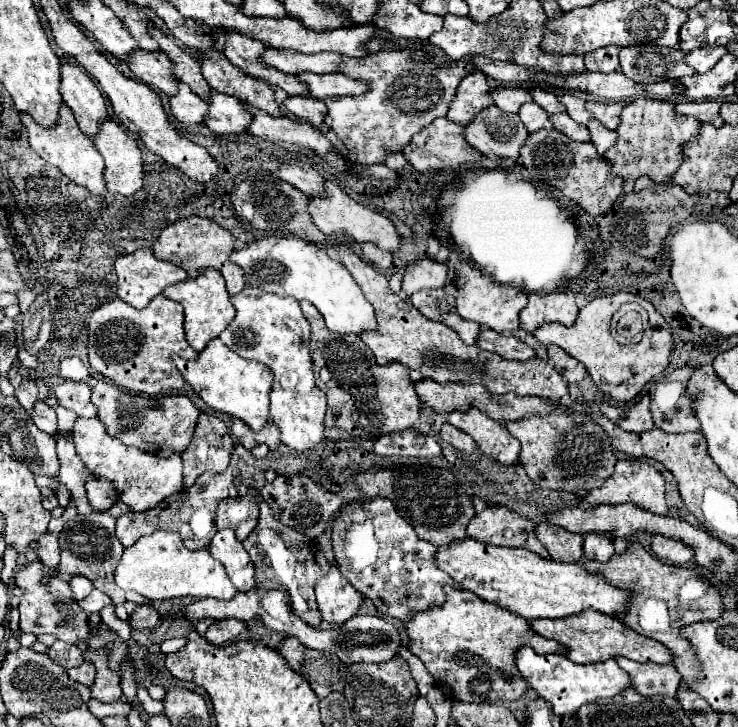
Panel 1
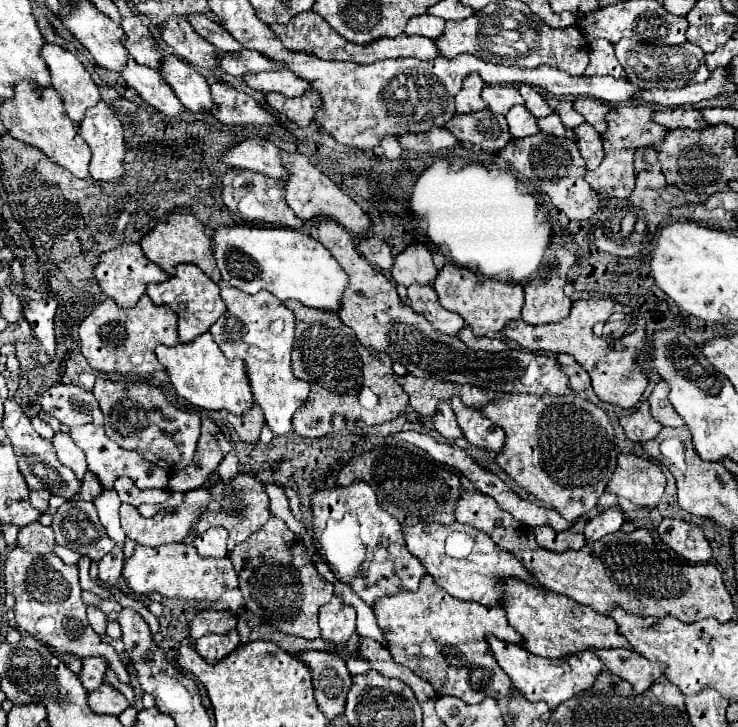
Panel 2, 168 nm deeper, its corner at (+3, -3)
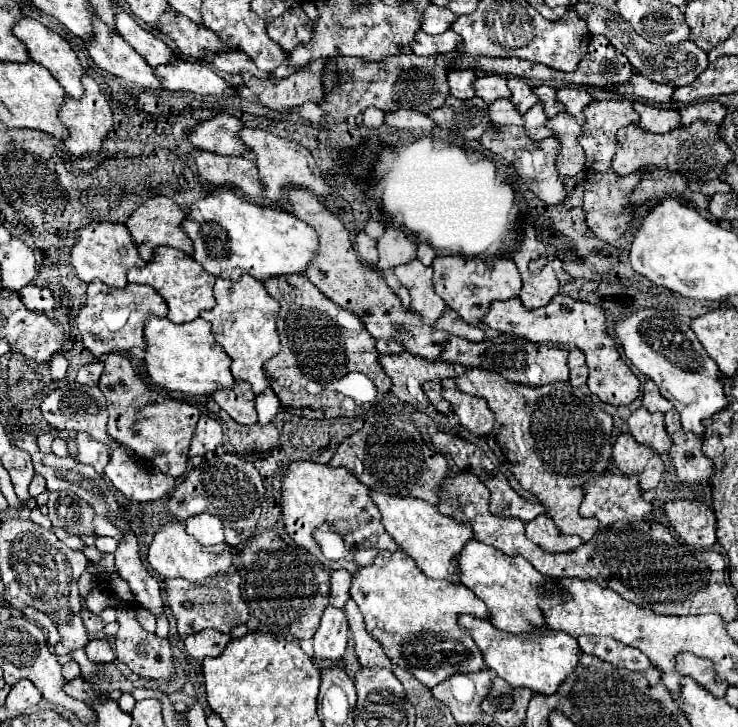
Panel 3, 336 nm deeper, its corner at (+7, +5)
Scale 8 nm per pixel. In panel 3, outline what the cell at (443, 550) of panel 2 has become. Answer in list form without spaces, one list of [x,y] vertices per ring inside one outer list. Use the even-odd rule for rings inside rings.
[[[371,492],[371,498],[381,512],[381,522],[389,536],[403,548],[407,556],[415,560],[415,564],[421,568],[421,572],[425,572],[425,576],[461,584],[461,578],[457,576],[457,564],[453,564],[453,556],[457,556],[465,540],[475,538],[473,530],[469,528],[469,522],[449,518],[441,514],[437,506],[431,506],[425,500],[417,498],[399,498],[381,492]]]

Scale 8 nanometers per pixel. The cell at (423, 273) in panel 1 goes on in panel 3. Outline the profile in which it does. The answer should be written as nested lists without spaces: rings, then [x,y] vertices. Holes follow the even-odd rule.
[[[387,228],[387,232],[379,238],[379,270],[393,270],[395,266],[413,262],[417,258],[417,244],[413,244],[401,230]]]

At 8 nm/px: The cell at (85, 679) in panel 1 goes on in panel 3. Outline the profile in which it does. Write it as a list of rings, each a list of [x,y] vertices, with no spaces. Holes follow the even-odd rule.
[[[91,640],[85,646],[87,658],[95,664],[105,664],[105,662],[113,662],[113,652],[111,652],[111,644],[107,640]]]

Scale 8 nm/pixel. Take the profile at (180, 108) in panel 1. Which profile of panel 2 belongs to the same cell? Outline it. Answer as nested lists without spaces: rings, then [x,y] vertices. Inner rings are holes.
[[[129,56],[127,66],[121,72],[123,80],[127,82],[129,88],[137,90],[137,94],[153,108],[157,108],[165,116],[179,116],[181,114],[181,102],[177,96],[173,96],[173,90],[165,80],[161,80],[159,72],[147,66],[141,66]]]

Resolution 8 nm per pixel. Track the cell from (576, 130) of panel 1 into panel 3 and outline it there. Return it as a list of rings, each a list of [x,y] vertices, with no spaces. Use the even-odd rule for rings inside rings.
[[[535,104],[523,118],[525,118],[525,130],[533,140],[543,140],[553,136],[553,130],[547,126],[549,118],[545,116],[545,110],[541,108],[541,104]]]

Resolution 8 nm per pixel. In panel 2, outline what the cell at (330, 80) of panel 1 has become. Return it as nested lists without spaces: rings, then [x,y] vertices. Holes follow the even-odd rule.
[[[271,70],[271,72],[257,72],[257,74],[245,74],[245,84],[263,90],[263,92],[279,92],[283,96],[301,96],[301,92],[307,92],[311,84],[307,80],[301,80],[293,76],[289,70]]]

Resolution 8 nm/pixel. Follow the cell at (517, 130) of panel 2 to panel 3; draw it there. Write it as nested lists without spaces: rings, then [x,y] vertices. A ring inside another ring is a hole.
[[[495,100],[489,106],[491,112],[491,120],[493,124],[515,124],[515,126],[523,126],[523,116],[517,112],[517,108],[513,108],[511,100]]]

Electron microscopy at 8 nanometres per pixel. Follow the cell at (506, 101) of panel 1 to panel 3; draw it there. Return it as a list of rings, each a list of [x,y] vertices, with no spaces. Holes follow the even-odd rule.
[[[481,76],[473,82],[475,94],[483,98],[487,104],[499,98],[509,98],[509,88],[507,88],[507,78],[505,76]]]

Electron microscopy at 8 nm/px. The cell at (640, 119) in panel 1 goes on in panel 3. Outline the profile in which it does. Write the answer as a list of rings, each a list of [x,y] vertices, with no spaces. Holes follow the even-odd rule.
[[[607,100],[607,102],[591,102],[585,108],[585,116],[587,122],[583,124],[585,134],[579,138],[585,156],[587,156],[587,172],[609,172],[611,168],[611,160],[615,156],[617,150],[617,132],[621,126],[629,126],[629,124],[637,124],[639,116],[633,110],[633,100]]]

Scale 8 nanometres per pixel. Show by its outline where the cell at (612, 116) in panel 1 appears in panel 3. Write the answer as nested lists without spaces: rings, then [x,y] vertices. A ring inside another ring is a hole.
[[[561,88],[561,90],[557,90],[557,100],[565,104],[567,112],[571,116],[575,116],[579,124],[585,124],[583,110],[585,110],[585,106],[589,106],[593,102],[593,98],[591,98],[589,92],[575,90],[575,88]]]

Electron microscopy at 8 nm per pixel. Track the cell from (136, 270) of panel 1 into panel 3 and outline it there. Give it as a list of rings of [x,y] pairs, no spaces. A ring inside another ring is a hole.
[[[91,222],[87,228],[77,232],[77,242],[71,252],[71,264],[83,282],[93,282],[95,278],[99,278],[109,288],[125,288],[129,284],[127,272],[131,268],[143,268],[147,262],[141,260],[135,240],[125,228],[125,224]]]

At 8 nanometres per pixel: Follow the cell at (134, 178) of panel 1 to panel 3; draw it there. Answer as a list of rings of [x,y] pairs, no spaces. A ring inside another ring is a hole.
[[[85,74],[83,76],[83,86],[85,86],[85,96],[81,100],[67,98],[65,104],[59,110],[59,120],[69,130],[69,138],[63,144],[67,146],[71,156],[77,158],[77,160],[79,158],[87,158],[87,156],[99,152],[101,146],[103,146],[103,140],[113,130],[113,112],[111,112],[111,106],[107,102],[107,98],[101,94],[97,82],[89,74]]]

